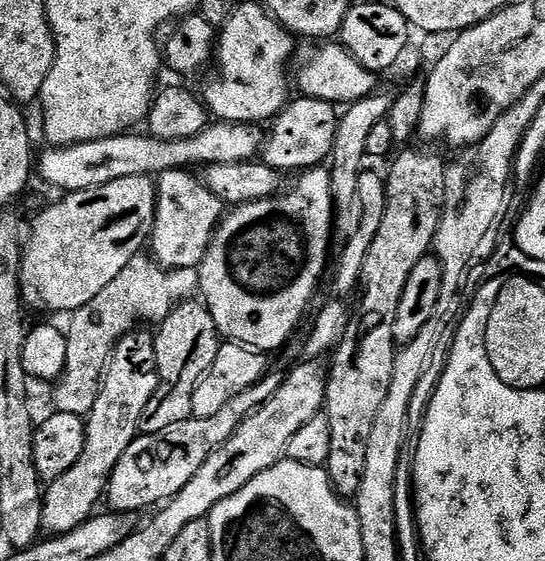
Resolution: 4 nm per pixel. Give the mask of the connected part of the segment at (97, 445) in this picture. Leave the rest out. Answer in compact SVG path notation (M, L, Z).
M139 327L123 337L115 345L107 368L99 383L99 394L87 414L87 438L81 451L81 459L58 479L46 486L43 494L43 527L48 534L68 533L73 527L81 527L96 512L98 501L104 500L107 480L111 477L117 459L125 455L125 447L140 436L139 424L149 399L159 386L155 333L150 328Z

